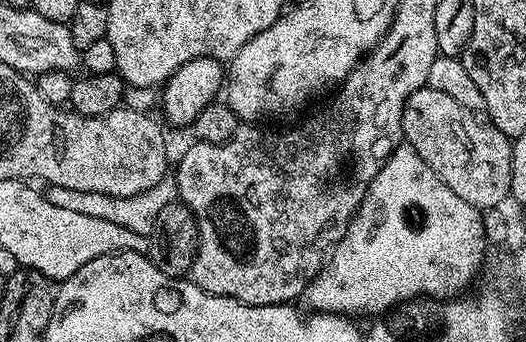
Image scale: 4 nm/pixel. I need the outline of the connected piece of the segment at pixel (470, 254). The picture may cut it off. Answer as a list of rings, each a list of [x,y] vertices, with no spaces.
[[[396,147],[389,160],[381,166],[379,187],[389,194],[385,199],[385,211],[397,219],[397,223],[381,223],[380,217],[373,215],[372,202],[362,203],[345,236],[329,252],[321,272],[305,286],[303,303],[309,306],[306,308],[310,312],[377,315],[422,297],[451,299],[460,296],[464,292],[461,290],[480,273],[487,250],[482,212],[467,205],[463,197],[455,197],[455,193],[443,185],[441,178],[429,168],[423,157],[419,157],[419,153],[415,153],[413,147]]]

